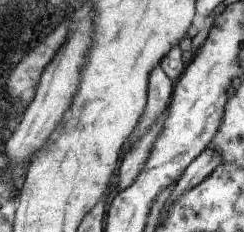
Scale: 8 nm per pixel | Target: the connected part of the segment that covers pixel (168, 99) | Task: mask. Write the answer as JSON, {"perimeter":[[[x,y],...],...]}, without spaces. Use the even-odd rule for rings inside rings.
{"perimeter":[[[159,65],[151,73],[149,96],[145,104],[145,112],[135,126],[132,136],[129,138],[129,149],[151,128],[151,125],[170,108],[176,83],[169,78],[164,68]]]}

